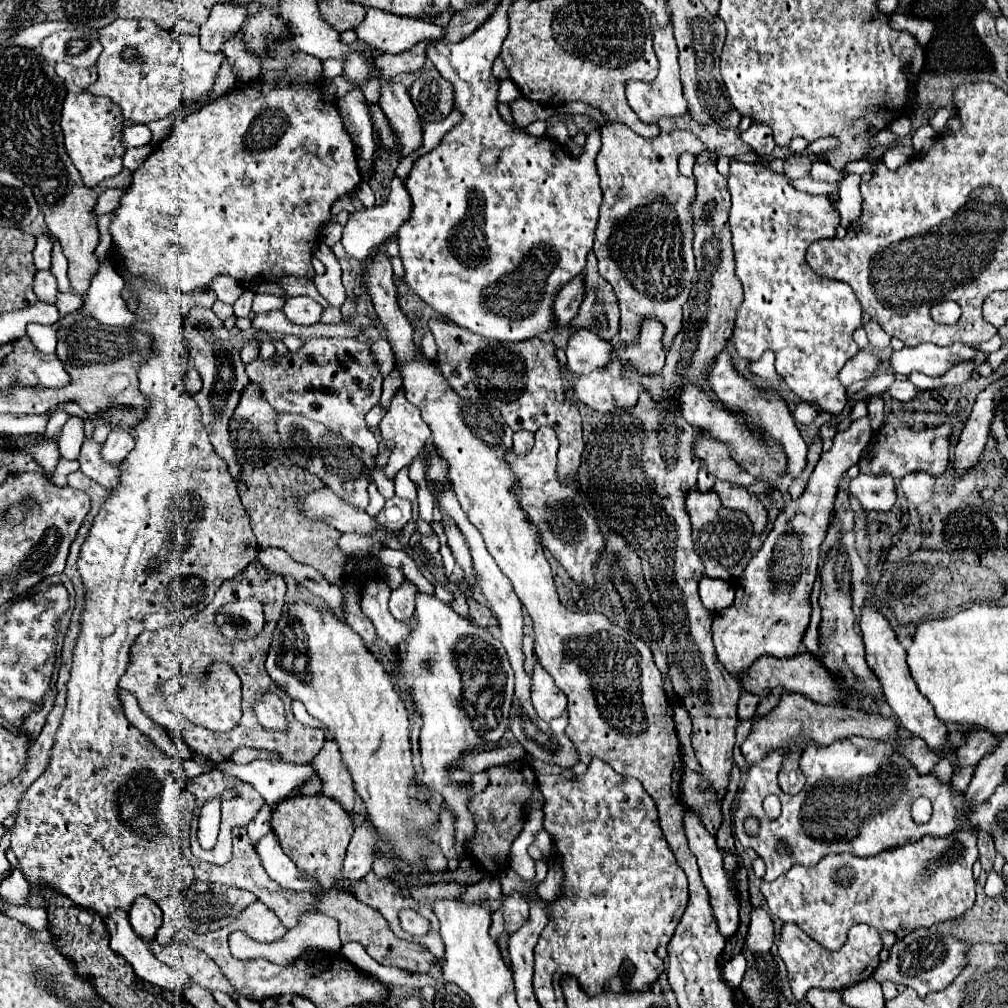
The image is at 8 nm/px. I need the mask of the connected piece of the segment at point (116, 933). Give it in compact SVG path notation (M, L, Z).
M116 911L112 919L106 919L106 927L110 933L112 951L122 955L134 967L138 977L176 993L184 993L190 987L192 981L184 969L162 963L144 941L136 939L136 933L132 931L126 915Z

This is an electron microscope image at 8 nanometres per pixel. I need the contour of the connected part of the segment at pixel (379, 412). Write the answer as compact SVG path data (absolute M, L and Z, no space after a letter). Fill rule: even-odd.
M374 405L374 407L368 411L366 421L368 421L370 427L378 427L378 423L380 423L380 419L382 419L384 415L386 415L386 409L384 409L382 405Z

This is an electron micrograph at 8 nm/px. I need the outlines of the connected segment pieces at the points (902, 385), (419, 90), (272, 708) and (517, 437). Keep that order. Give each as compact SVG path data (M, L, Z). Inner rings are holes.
M896 381L892 387L888 387L886 393L900 399L900 401L908 401L918 393L918 389L910 381Z
M436 69L422 71L422 75L412 83L410 99L426 123L442 121L452 111L454 87L442 79Z
M272 693L258 695L258 701L254 703L254 711L264 727L268 727L272 731L276 731L276 729L282 731L286 727L286 713L284 713L284 705L282 705L280 697L276 697Z
M518 431L514 433L514 451L516 453L526 453L534 445L534 433L530 431Z

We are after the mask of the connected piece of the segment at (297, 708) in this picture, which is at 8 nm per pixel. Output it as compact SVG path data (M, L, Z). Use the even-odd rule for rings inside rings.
M293 700L291 707L294 717L304 726L326 730L326 727L319 720L308 714L306 708L300 701Z

